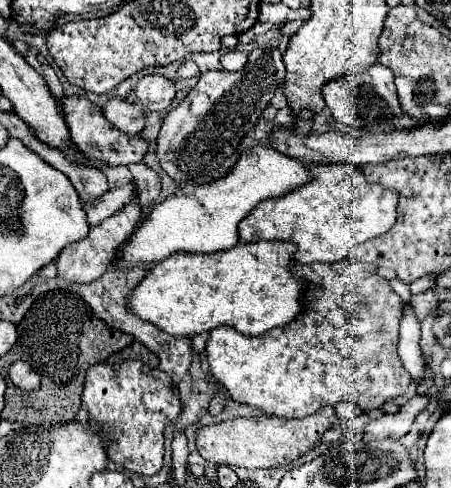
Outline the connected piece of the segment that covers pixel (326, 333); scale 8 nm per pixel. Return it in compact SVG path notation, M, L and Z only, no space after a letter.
M354 259L290 267L290 273L304 283L304 311L286 327L268 331L260 337L242 335L232 327L218 327L210 331L206 341L210 373L236 403L250 405L272 417L290 419L308 417L320 411L324 405L334 407L342 401L356 403L360 409L370 411L406 393L410 377L400 365L400 357L396 353L404 301L392 291L386 279L376 275L374 269L354 269L352 265Z

